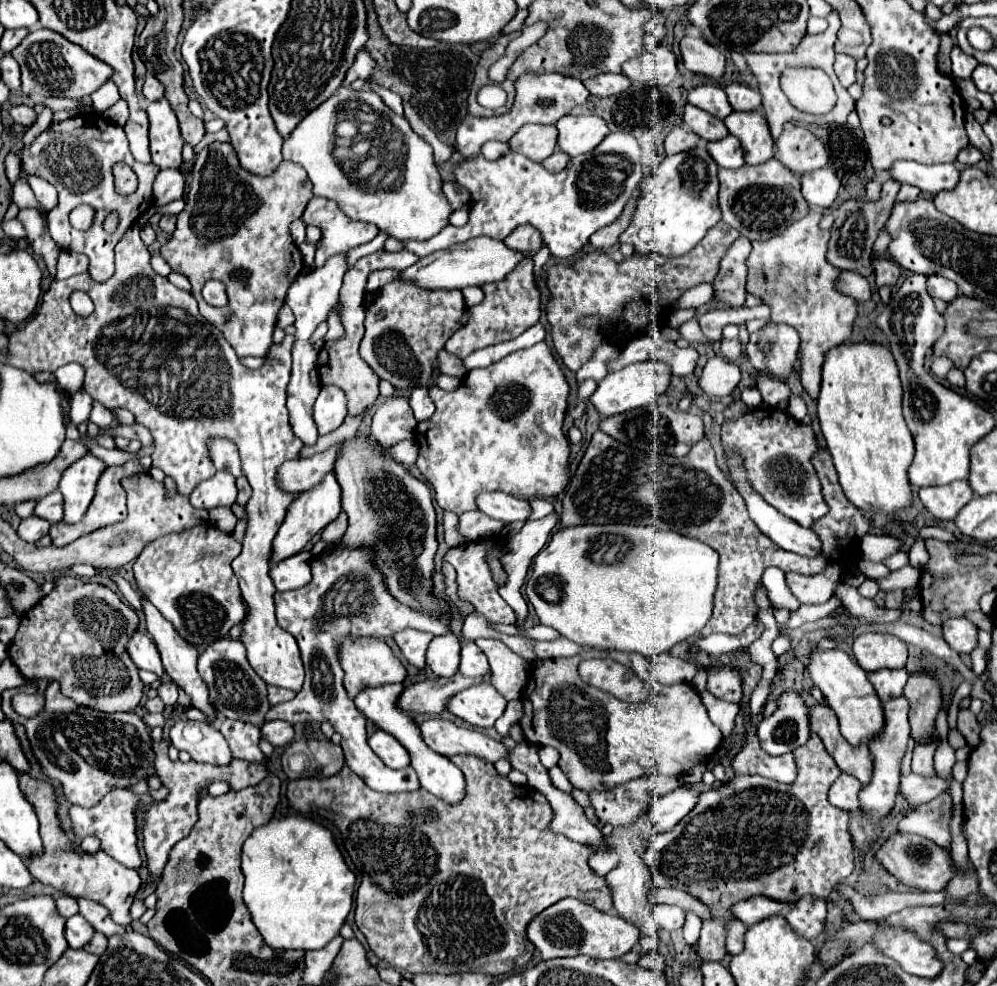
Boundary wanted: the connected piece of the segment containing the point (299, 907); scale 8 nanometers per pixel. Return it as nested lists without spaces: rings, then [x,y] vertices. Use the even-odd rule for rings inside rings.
[[[291,815],[291,817],[271,819],[267,825],[255,829],[243,845],[241,869],[245,875],[243,901],[263,941],[271,949],[301,949],[301,951],[321,949],[333,937],[339,935],[353,907],[355,875],[343,861],[343,855],[335,845],[333,833],[313,819]]]

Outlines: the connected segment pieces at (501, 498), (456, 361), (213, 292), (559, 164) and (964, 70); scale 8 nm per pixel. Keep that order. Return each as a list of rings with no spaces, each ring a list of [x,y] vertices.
[[[501,491],[483,493],[477,499],[477,507],[485,515],[499,519],[503,523],[515,523],[515,521],[525,523],[529,519],[529,513],[531,513],[531,505],[527,499],[513,497],[513,495],[501,493]]]
[[[443,349],[443,351],[439,353],[439,371],[441,371],[443,375],[451,375],[451,377],[463,379],[469,369],[465,367],[465,363],[463,363],[459,357],[453,357],[451,353],[447,353],[447,351]]]
[[[209,280],[205,284],[203,297],[212,306],[225,306],[228,303],[225,286],[218,280]]]
[[[556,150],[551,156],[549,156],[545,161],[542,162],[543,167],[547,169],[547,171],[551,172],[559,172],[563,171],[567,164],[569,163],[570,157],[567,153],[563,151]]]
[[[953,45],[953,49],[951,49],[951,61],[953,61],[953,75],[959,79],[969,79],[973,69],[979,65],[975,57],[963,53],[957,45]]]

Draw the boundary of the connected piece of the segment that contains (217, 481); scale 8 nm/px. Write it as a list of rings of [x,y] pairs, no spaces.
[[[217,471],[213,477],[201,481],[189,495],[191,505],[197,509],[231,507],[237,497],[235,477],[229,471]]]

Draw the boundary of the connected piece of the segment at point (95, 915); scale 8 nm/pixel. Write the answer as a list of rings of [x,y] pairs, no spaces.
[[[85,897],[79,899],[79,913],[103,935],[111,937],[111,935],[121,935],[125,931],[125,927],[117,925],[111,917],[109,911],[103,905],[97,905],[95,901],[87,901]]]

